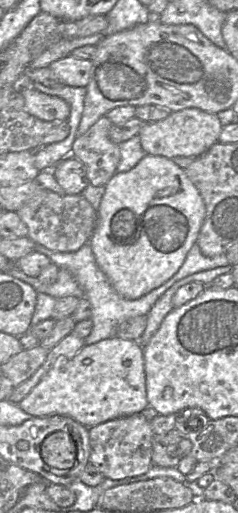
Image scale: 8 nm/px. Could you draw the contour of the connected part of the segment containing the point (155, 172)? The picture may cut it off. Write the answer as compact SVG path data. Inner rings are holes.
M145 155L145 157L131 170L115 173L104 187L105 193L97 210L97 224L89 244L92 248L98 267L106 275L116 293L125 299L136 300L163 285L179 271L188 252L197 242L206 216L205 204L198 189L188 178L184 169L180 168L171 159L162 156Z

